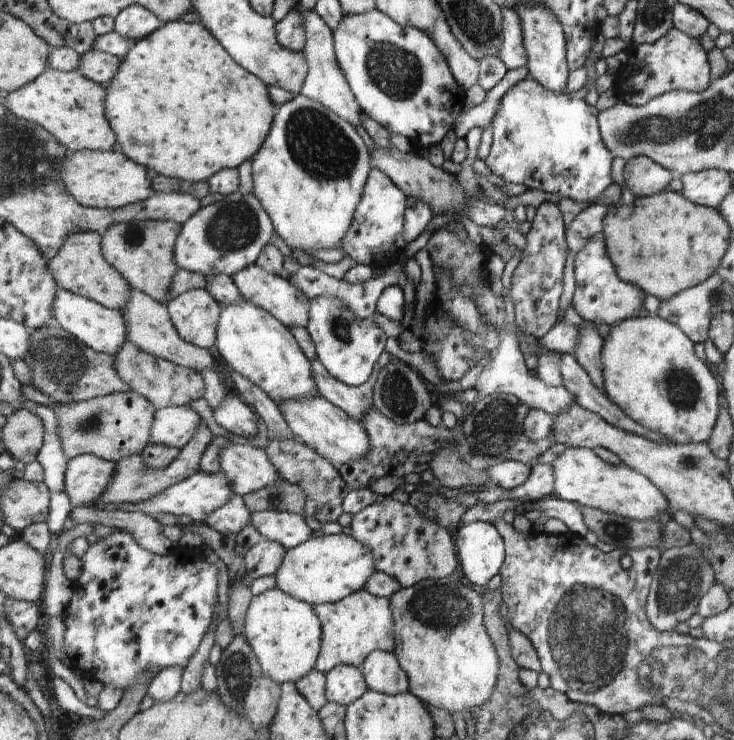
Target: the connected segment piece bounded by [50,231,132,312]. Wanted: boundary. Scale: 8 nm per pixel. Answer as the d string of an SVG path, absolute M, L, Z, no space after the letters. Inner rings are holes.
M90 231L73 235L50 264L60 287L122 312L130 304L130 281L105 257L100 233Z

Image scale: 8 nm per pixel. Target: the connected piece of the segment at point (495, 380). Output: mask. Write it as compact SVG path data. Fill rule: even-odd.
M503 297L505 310L504 326L498 331L500 342L492 352L492 362L486 364L475 385L479 396L491 395L492 393L515 396L522 404L529 409L540 409L550 416L558 417L564 413L570 405L573 405L575 398L570 391L562 384L557 387L546 386L537 376L530 376L529 369L524 364L526 356L520 350L517 341L517 324L515 323L515 308L510 298Z

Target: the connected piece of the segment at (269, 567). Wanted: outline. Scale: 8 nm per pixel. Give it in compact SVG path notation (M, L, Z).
M264 538L249 548L243 556L249 582L263 576L275 576L286 551L279 542Z

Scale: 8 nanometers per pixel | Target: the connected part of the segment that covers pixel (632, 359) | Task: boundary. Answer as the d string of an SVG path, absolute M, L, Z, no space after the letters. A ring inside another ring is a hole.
M657 314L644 318L627 318L613 325L604 339L603 387L605 394L616 403L633 421L654 432L660 432L669 443L708 443L713 436L712 428L718 414L718 382L695 353L695 343L674 323L661 319Z

